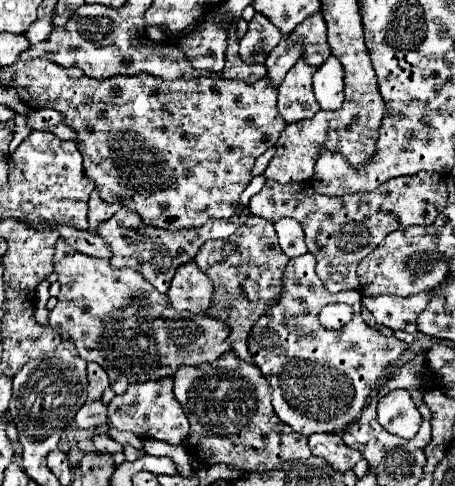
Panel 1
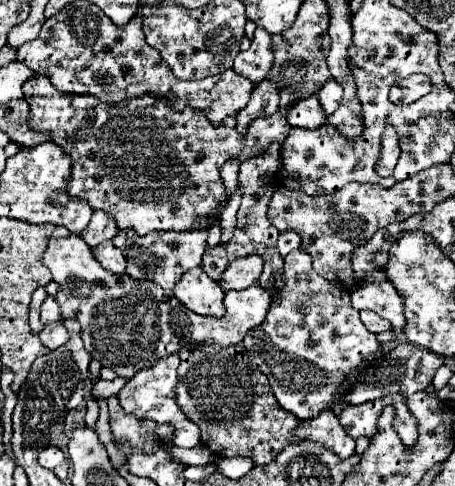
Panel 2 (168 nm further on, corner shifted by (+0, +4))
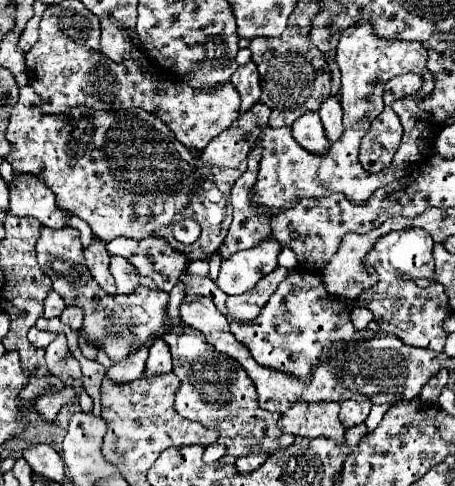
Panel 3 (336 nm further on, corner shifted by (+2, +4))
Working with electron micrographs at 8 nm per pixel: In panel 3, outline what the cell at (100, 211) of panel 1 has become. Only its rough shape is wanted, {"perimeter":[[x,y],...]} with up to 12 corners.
{"perimeter":[[96,238],[84,250],[92,278],[106,294],[118,294],[110,256]]}

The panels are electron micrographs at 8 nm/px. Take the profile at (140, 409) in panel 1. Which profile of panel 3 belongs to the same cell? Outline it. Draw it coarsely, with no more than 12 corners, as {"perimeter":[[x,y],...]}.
{"perimeter":[[162,338],[150,348],[144,376],[172,372],[168,344]]}

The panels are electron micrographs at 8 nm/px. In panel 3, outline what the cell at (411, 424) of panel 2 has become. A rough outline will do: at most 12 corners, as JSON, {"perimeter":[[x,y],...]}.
{"perimeter":[[368,402],[340,404],[340,422],[346,428],[362,424],[370,414]]}

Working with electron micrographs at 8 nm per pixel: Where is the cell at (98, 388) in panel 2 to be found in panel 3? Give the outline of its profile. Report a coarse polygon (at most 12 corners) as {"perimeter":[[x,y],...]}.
{"perimeter":[[140,346],[124,362],[114,364],[106,376],[116,382],[142,378],[148,348]]}

